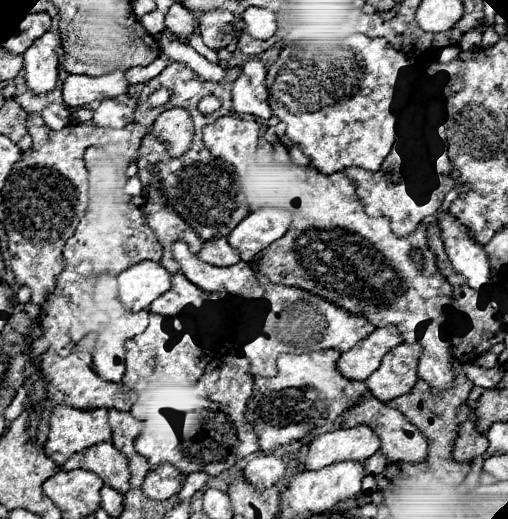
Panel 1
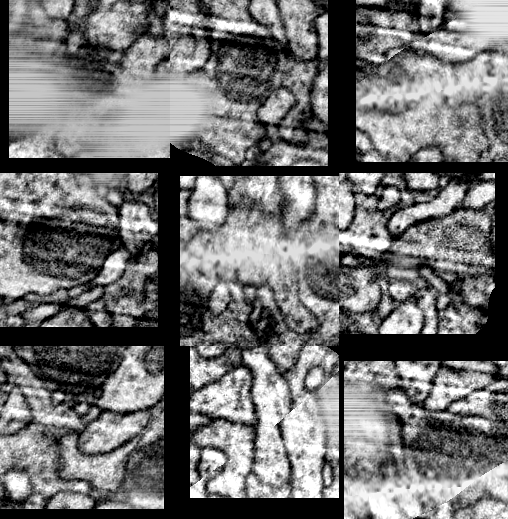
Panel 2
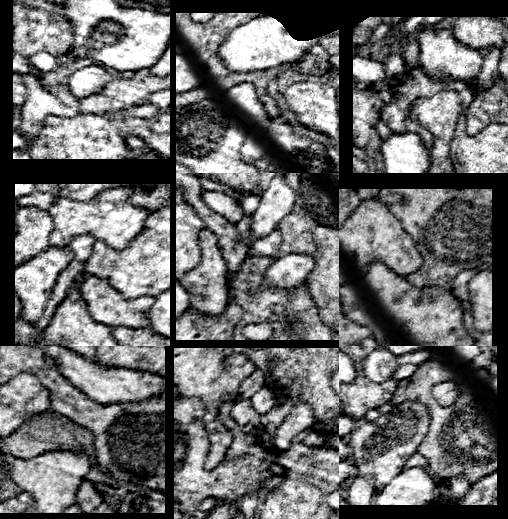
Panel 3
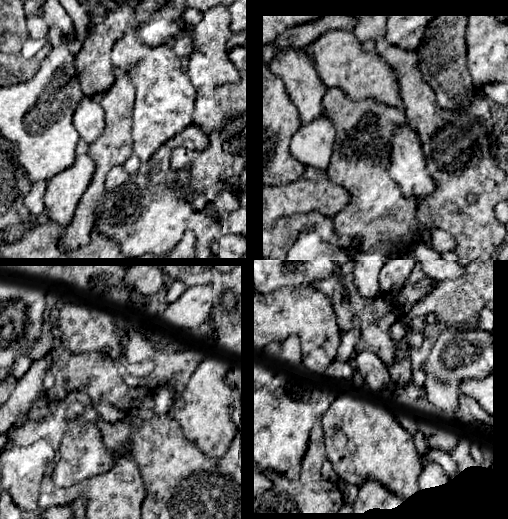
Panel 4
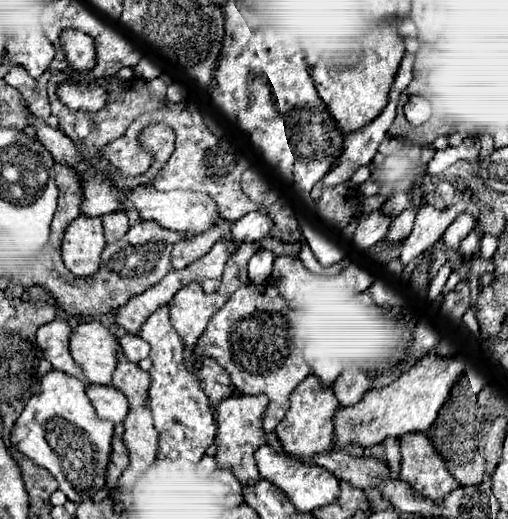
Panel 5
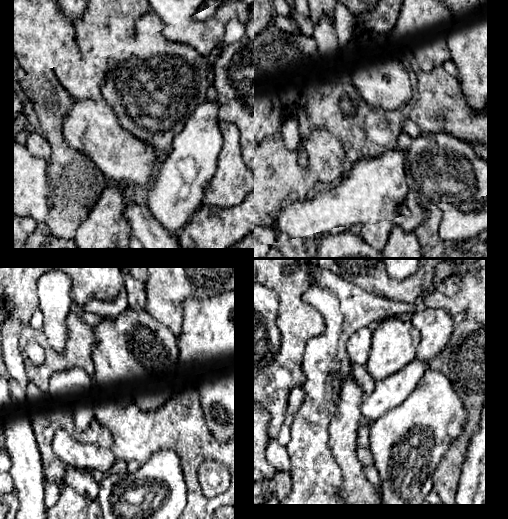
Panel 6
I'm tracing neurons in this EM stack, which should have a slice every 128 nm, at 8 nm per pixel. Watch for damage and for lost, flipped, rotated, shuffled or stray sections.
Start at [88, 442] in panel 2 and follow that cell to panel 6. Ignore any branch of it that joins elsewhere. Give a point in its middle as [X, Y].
[395, 343]

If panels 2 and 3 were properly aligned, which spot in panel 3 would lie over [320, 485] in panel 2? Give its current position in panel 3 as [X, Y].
[61, 372]

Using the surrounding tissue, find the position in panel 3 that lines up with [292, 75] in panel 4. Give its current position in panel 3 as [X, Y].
[95, 298]

